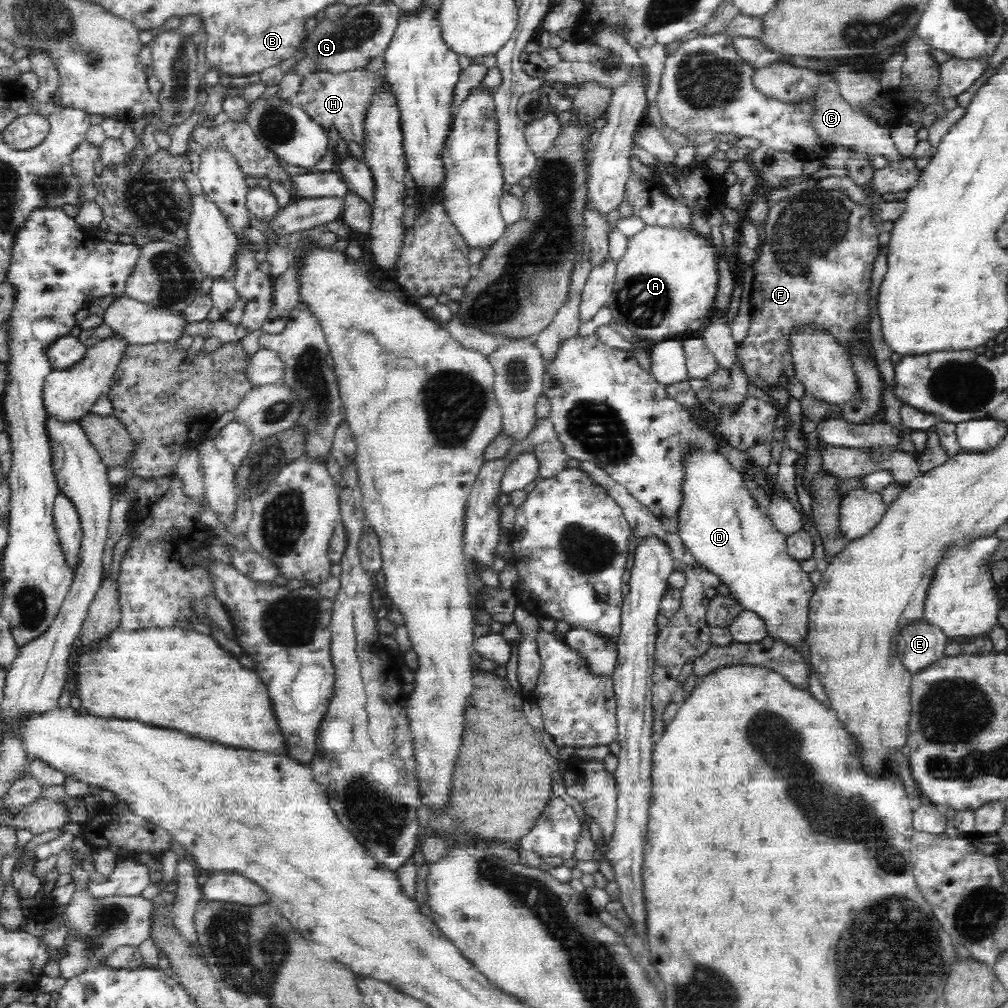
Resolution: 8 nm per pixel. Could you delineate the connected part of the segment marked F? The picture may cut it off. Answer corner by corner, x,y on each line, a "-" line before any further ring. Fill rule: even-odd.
820,186
785,195
780,201
774,202
769,208
769,215
764,227
762,242
758,249
759,253
750,271
756,275
751,298
750,328
748,329
748,336
746,336
739,346
739,349
737,349
737,360
744,365
749,380
754,380
755,384
761,387
761,389
762,386
768,385
780,388
777,387
779,386
779,378
794,377
792,374
792,365
790,365
790,357
788,357
788,332
790,332
792,324
798,324
798,322
821,324
832,336
835,336
840,341
840,344
843,344
845,347
848,346
848,340
850,340
850,336
852,336
852,328
856,326
856,318
863,318
863,320
868,319
868,290
870,287
872,264
879,254
878,235
880,233
880,230
872,225
870,213
866,211
864,205
859,205
856,201
852,201
848,195
841,191
828,191
828,189
822,189

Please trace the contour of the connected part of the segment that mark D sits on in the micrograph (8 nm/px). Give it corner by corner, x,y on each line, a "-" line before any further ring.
680,440
678,445
680,445
681,449
681,468
683,473
682,482
680,482
680,504
678,504
678,510
676,510
676,514
678,514
676,517
678,517
677,534
682,544
688,548
698,563
701,563
702,566
711,570
720,579
722,586
728,588
728,592
742,605
743,609
755,612
762,621
764,621
767,635
770,638
775,641
780,641
780,643
784,645
788,645
788,647
798,653
798,650
802,650
802,646
804,646
804,642
806,642
808,636
809,604
815,593
815,585
811,581
809,573
800,568
801,560
796,560
790,556
790,553
787,551
785,536
776,530
772,519
756,504
750,491
745,486
742,472
738,471
738,468
732,465
732,462
728,461
722,453
712,448
706,448
699,444
691,444
691,442
687,442
687,440

